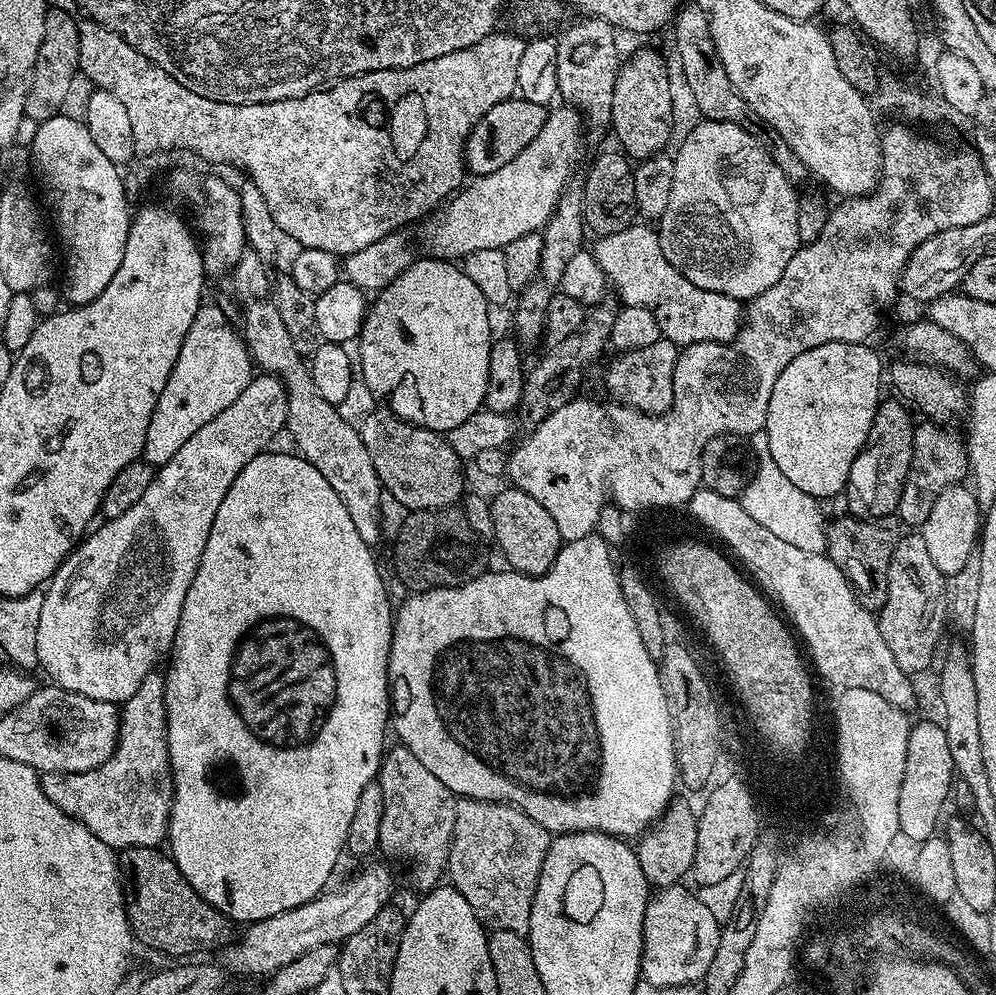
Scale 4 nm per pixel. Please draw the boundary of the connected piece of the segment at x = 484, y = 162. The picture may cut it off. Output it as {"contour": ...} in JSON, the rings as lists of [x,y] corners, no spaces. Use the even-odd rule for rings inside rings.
{"contour":[[[513,98],[498,102],[498,106],[490,106],[486,114],[478,118],[478,122],[470,130],[468,140],[464,143],[464,166],[473,177],[494,174],[494,170],[502,170],[510,158],[518,158],[530,142],[538,135],[538,130],[546,122],[549,109],[543,104],[535,104],[523,98]]]}

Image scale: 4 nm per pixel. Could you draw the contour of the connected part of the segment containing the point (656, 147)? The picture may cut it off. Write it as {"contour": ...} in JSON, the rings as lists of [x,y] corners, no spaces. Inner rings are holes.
{"contour":[[[641,46],[632,56],[621,63],[620,73],[614,82],[611,131],[616,131],[616,140],[625,156],[639,162],[663,153],[672,136],[672,84],[668,81],[668,68],[664,60],[652,48]]]}

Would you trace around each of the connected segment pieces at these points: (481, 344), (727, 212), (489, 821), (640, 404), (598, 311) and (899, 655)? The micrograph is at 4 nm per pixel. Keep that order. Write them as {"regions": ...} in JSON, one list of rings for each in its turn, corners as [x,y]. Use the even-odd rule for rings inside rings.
{"regions":[[[[420,258],[413,259],[413,262],[406,270],[398,274],[398,278],[394,278],[394,282],[390,282],[390,286],[386,286],[380,292],[375,293],[376,300],[367,305],[367,312],[364,315],[364,324],[360,328],[358,335],[358,343],[360,342],[360,360],[358,356],[358,376],[364,379],[364,384],[376,396],[393,396],[394,399],[404,399],[406,403],[413,404],[416,407],[415,419],[419,421],[423,427],[430,429],[432,432],[447,434],[454,430],[466,420],[474,415],[477,411],[484,408],[484,399],[486,398],[486,378],[490,374],[490,346],[494,339],[492,333],[492,320],[488,317],[490,305],[488,299],[482,294],[482,290],[478,290],[478,286],[474,286],[474,282],[470,282],[470,278],[464,273],[463,267],[457,266],[455,263],[442,260],[439,258]]],[[[701,119],[688,132],[688,137],[674,152],[674,186],[670,190],[670,206],[658,221],[662,254],[694,286],[714,290],[741,302],[761,296],[786,270],[790,258],[800,247],[798,238],[797,189],[778,170],[774,158],[746,130],[730,122]]],[[[457,799],[454,834],[452,844],[448,847],[447,879],[452,879],[449,880],[451,887],[460,891],[466,902],[470,902],[470,910],[474,910],[481,924],[492,930],[510,930],[514,934],[527,937],[538,874],[553,839],[553,833],[538,826],[534,818],[512,804],[497,804],[495,800]]],[[[663,338],[640,349],[621,351],[604,376],[604,388],[615,403],[649,414],[663,414],[674,402],[674,366],[678,349]]],[[[605,297],[585,313],[583,326],[580,327],[580,330],[566,338],[565,341],[560,342],[558,346],[548,348],[547,351],[545,351],[545,356],[542,357],[533,368],[531,365],[530,371],[527,373],[524,382],[524,393],[520,399],[520,407],[518,409],[519,415],[524,415],[524,420],[528,423],[528,426],[541,424],[549,414],[554,410],[558,410],[558,406],[562,406],[566,401],[573,399],[575,392],[572,391],[579,386],[580,379],[584,376],[584,371],[586,371],[587,368],[599,358],[605,348],[607,350],[609,347],[612,326],[614,326],[614,320],[619,309],[620,304],[615,297]]],[[[918,534],[901,535],[898,546],[894,546],[894,558],[890,558],[886,602],[878,613],[882,638],[886,638],[886,646],[890,646],[890,654],[894,654],[894,662],[898,662],[901,670],[915,674],[931,666],[948,619],[946,577],[938,566],[934,566],[922,537]]]]}

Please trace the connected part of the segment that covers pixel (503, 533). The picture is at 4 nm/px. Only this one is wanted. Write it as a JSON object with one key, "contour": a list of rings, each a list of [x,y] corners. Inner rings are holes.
{"contour":[[[505,486],[496,497],[492,496],[491,508],[495,543],[500,543],[504,556],[508,559],[507,567],[517,572],[525,572],[528,576],[541,576],[554,566],[558,558],[562,541],[558,534],[558,526],[549,512],[528,492],[511,486]]]}

